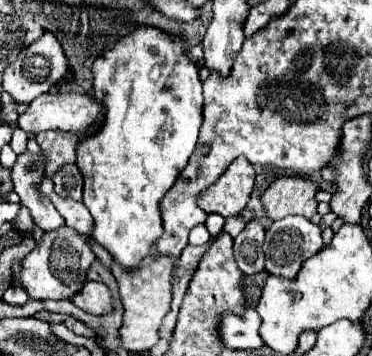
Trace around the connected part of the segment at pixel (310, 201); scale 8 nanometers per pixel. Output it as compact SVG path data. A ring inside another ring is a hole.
M279 177L261 195L261 205L271 221L287 215L313 217L317 213L317 191L319 185L307 177Z

